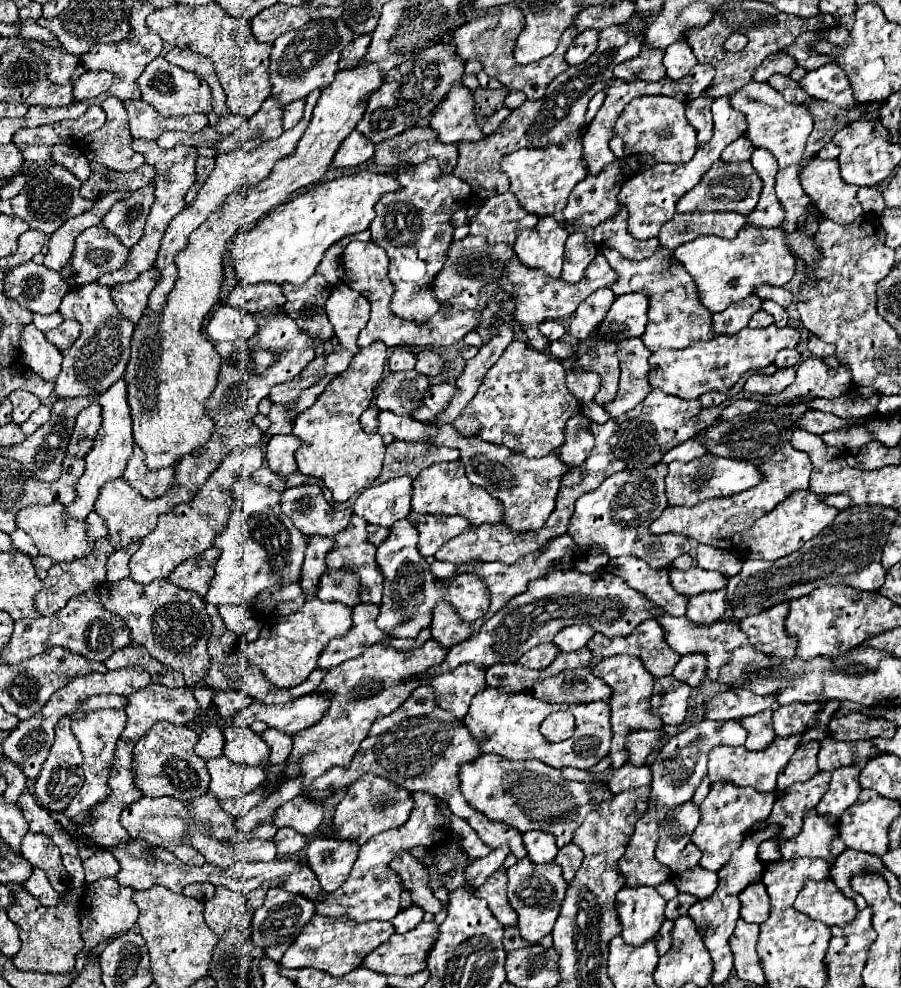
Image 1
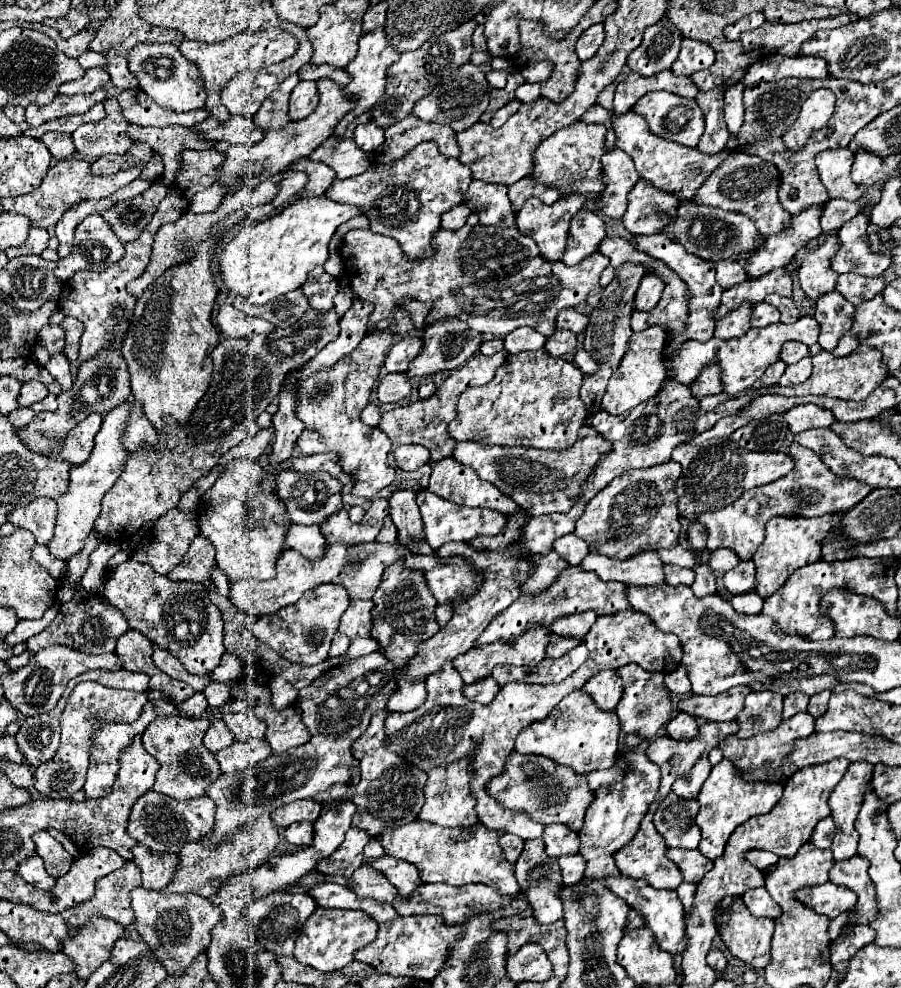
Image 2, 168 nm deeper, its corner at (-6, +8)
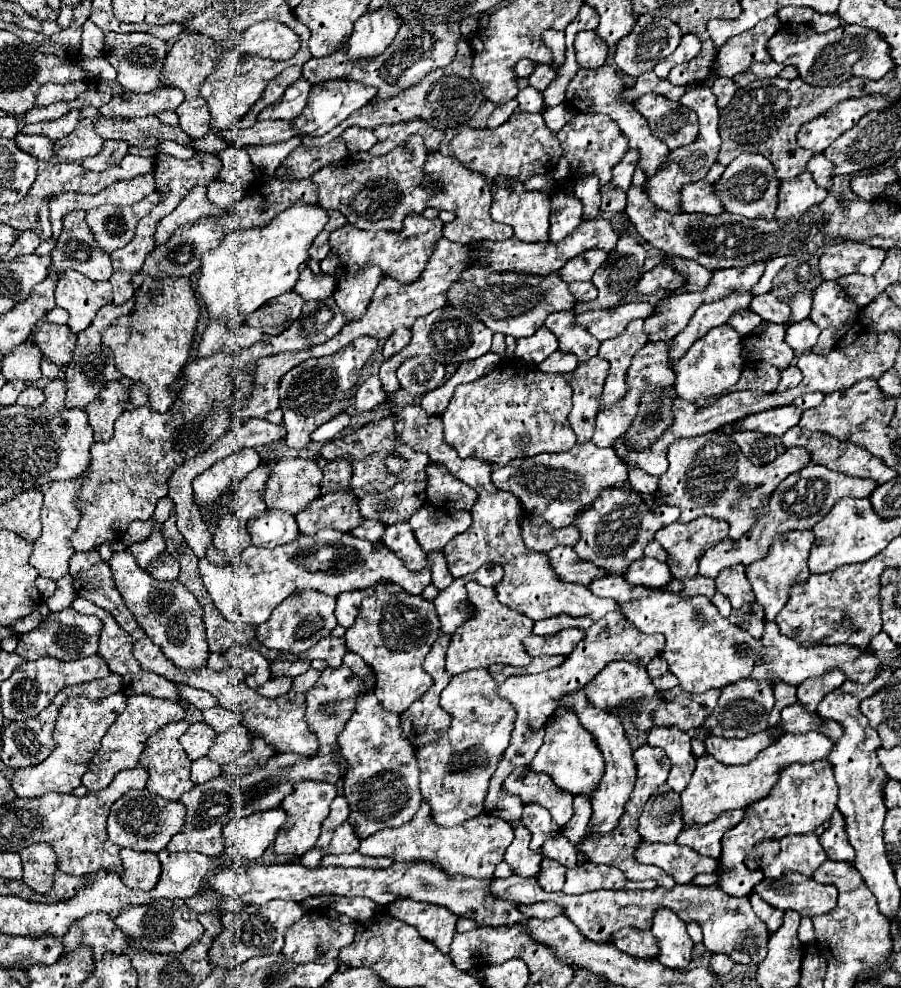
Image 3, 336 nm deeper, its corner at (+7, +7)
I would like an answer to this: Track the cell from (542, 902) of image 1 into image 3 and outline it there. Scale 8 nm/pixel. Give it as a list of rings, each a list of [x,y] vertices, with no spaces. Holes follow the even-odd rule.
[[[514,824],[514,840],[506,848],[504,860],[516,876],[538,876],[542,854],[530,850],[530,832],[522,824]]]

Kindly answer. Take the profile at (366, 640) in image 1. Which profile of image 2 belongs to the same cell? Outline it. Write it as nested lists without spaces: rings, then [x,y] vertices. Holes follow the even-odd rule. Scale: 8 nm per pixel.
[[[353,599],[349,609],[341,617],[339,631],[347,633],[349,639],[355,639],[359,635],[369,637],[369,633],[371,633],[371,607],[373,607],[371,599],[367,599],[367,601]]]

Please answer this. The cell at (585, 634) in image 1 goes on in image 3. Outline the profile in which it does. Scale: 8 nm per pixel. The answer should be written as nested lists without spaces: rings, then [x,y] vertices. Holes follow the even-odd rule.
[[[566,614],[552,616],[552,618],[544,618],[544,620],[534,622],[534,634],[546,636],[546,634],[556,634],[564,628],[582,628],[582,630],[586,630],[586,628],[590,628],[592,622],[594,620],[590,620],[588,616],[578,616],[578,618],[566,616]]]

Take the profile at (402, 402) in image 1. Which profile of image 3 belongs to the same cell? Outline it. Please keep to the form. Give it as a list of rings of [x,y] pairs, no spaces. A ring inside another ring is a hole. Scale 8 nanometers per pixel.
[[[368,376],[362,386],[356,390],[356,408],[358,410],[372,410],[378,404],[386,402],[388,394],[380,384],[378,376]]]

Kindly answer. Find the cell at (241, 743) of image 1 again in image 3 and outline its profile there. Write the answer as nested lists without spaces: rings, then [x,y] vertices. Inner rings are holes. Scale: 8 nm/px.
[[[218,706],[218,708],[208,708],[208,710],[204,710],[202,714],[204,714],[204,722],[206,722],[210,728],[214,728],[218,734],[226,732],[228,728],[232,728],[234,724],[238,724],[238,722],[242,720],[238,714],[226,710],[226,708],[222,708],[222,706]]]

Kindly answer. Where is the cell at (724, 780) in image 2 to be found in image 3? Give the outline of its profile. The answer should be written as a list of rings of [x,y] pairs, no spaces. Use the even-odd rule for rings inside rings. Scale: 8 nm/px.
[[[738,808],[734,812],[722,812],[722,816],[718,816],[710,824],[686,826],[680,832],[680,836],[676,838],[676,842],[684,844],[684,846],[690,846],[700,856],[718,858],[720,856],[720,840],[722,840],[722,836],[726,834],[726,830],[736,826],[736,822],[742,820],[744,812],[746,812],[746,808]]]

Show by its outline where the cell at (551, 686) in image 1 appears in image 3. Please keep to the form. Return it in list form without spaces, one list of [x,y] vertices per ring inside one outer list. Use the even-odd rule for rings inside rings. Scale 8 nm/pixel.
[[[610,662],[584,686],[584,692],[594,708],[608,710],[632,698],[654,696],[656,688],[652,686],[644,666],[630,662]]]

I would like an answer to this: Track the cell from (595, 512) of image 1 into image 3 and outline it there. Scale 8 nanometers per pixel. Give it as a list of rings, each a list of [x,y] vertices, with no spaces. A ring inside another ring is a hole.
[[[606,488],[598,500],[586,508],[586,512],[580,512],[574,518],[574,526],[580,532],[580,540],[574,546],[576,554],[582,560],[590,560],[596,566],[620,574],[624,572],[634,560],[642,558],[642,552],[648,542],[654,540],[656,530],[676,522],[680,516],[680,510],[676,506],[660,504],[654,500],[654,510],[642,500],[642,494],[634,488]]]

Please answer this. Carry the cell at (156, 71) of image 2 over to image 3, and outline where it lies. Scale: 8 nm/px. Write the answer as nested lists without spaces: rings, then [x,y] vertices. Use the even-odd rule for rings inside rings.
[[[134,32],[134,34],[106,34],[104,38],[104,54],[106,60],[116,68],[118,72],[118,84],[124,86],[130,92],[154,92],[158,88],[162,88],[162,68],[164,68],[164,58],[166,58],[166,50],[168,44],[160,38],[154,38],[150,34],[142,34],[142,32]]]

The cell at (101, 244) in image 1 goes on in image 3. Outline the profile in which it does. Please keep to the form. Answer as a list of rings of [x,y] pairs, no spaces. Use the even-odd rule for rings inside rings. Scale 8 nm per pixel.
[[[74,210],[64,216],[64,230],[50,254],[52,264],[48,274],[76,270],[90,280],[108,280],[112,276],[110,256],[94,244],[94,236],[84,222],[84,212]]]

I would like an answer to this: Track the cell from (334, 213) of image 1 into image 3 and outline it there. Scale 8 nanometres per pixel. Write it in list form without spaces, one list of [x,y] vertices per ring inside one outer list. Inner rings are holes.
[[[294,204],[270,224],[228,234],[222,244],[202,254],[198,296],[206,302],[210,318],[222,318],[230,330],[240,328],[246,316],[264,302],[290,292],[298,280],[298,266],[308,258],[314,238],[328,222],[328,210],[318,204]]]

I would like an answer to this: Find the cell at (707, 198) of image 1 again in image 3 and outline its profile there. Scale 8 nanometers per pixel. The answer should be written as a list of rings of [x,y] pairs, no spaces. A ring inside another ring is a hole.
[[[746,152],[734,158],[726,166],[724,174],[718,178],[718,184],[714,184],[714,192],[718,192],[718,198],[722,200],[726,212],[748,216],[752,220],[774,218],[774,210],[778,206],[778,188],[780,182],[774,176],[772,164],[762,154],[746,154]]]

